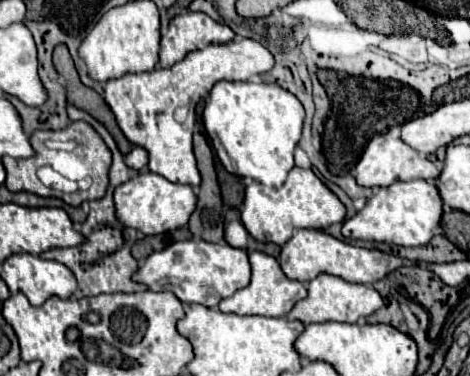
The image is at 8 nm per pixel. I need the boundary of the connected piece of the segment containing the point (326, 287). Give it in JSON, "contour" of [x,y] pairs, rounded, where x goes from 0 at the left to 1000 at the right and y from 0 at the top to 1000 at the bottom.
{"contour":[[[679,729],[670,745],[662,745],[653,755],[653,793],[636,798],[623,824],[611,835],[615,851],[640,851],[645,862],[666,862],[666,856],[743,856],[755,862],[768,846],[781,846],[785,835],[802,830],[815,814],[815,798],[806,787],[806,777],[794,761],[777,761],[777,755],[751,755],[738,750],[721,734],[704,734],[704,729]]]}

